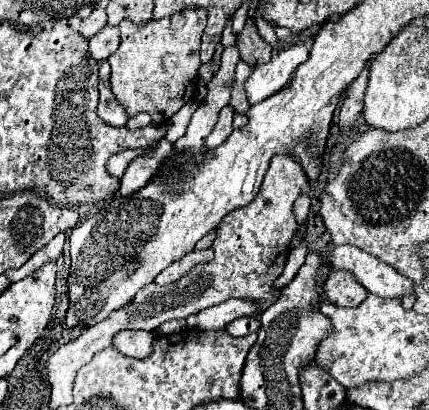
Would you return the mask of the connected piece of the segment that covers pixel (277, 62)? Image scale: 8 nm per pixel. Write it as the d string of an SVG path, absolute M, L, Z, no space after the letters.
M293 45L289 49L275 53L269 63L255 67L253 73L249 75L249 79L245 81L247 101L251 105L259 103L259 101L275 95L283 87L287 87L297 65L305 63L307 59L309 59L309 51L303 45Z

